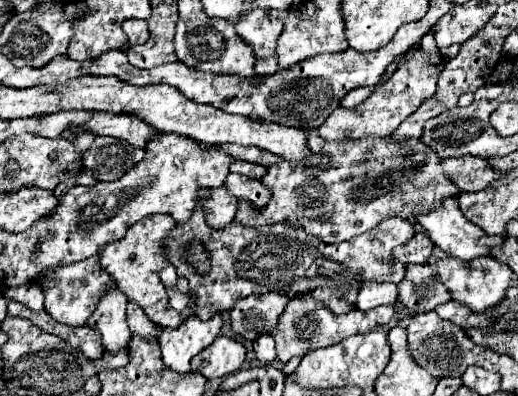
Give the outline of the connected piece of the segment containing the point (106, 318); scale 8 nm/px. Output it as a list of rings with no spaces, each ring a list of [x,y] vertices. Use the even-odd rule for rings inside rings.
[[[108,290],[102,296],[96,312],[88,320],[88,326],[100,332],[102,346],[106,352],[116,354],[128,348],[132,334],[126,322],[126,304],[128,298],[120,290]]]

